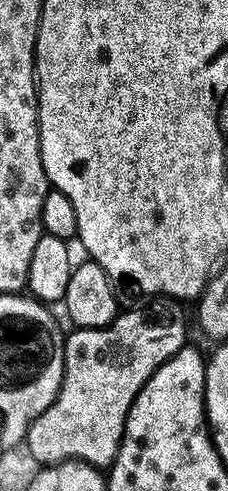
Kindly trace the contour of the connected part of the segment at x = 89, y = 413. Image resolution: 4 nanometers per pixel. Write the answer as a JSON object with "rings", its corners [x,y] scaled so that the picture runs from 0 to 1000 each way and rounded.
{"rings":[[[561,635],[509,646],[509,654],[474,668],[395,672],[355,668],[294,686],[281,705],[281,776],[241,819],[140,862],[123,874],[114,919],[145,929],[175,949],[259,949],[285,941],[399,945],[443,957],[487,955],[509,943],[509,927],[544,898],[544,870],[561,857],[570,835],[623,802],[623,794],[675,770],[702,743],[737,731],[746,719],[785,717],[811,707],[807,660],[772,652],[737,668],[719,684],[719,701],[737,711],[702,709],[702,660],[667,644],[627,644],[614,635]]]}

